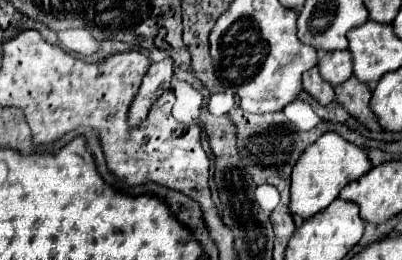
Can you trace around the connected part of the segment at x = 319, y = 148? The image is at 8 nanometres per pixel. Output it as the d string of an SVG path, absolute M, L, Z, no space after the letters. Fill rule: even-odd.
M336 133L322 135L316 143L306 147L302 159L298 159L298 163L294 165L292 183L290 183L290 205L288 205L290 215L298 215L304 221L312 219L338 197L338 193L344 185L360 179L370 169L372 169L372 165L368 161L368 155L364 153L364 149L344 141Z

